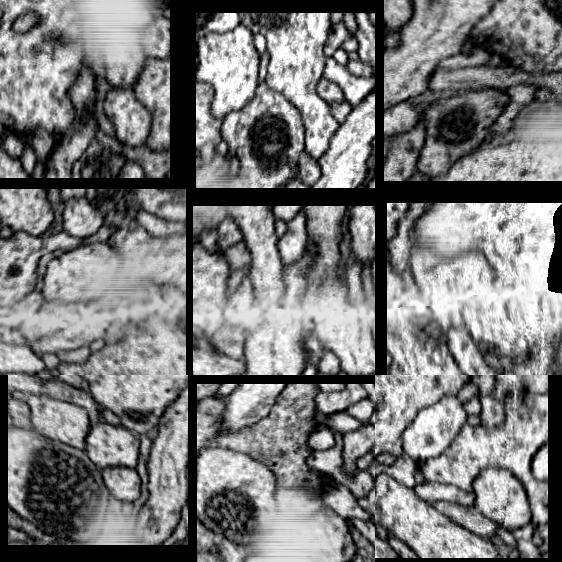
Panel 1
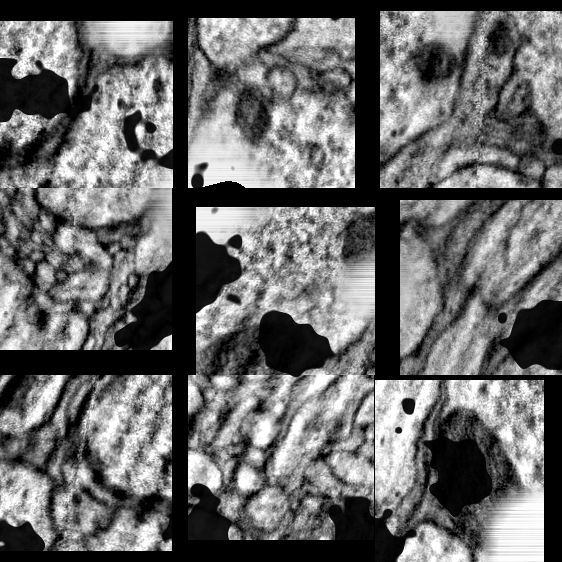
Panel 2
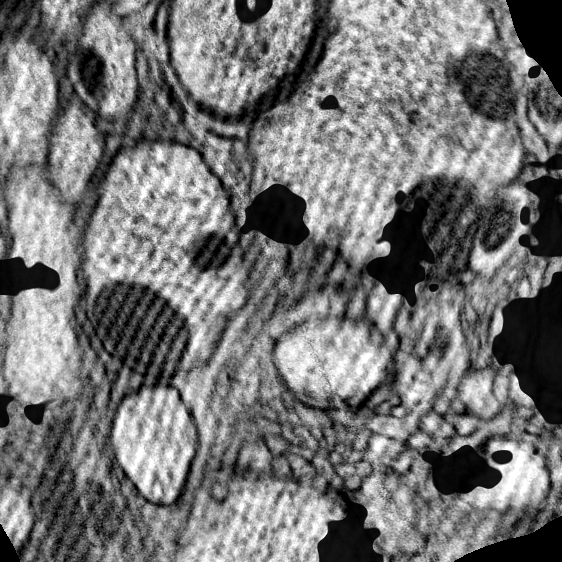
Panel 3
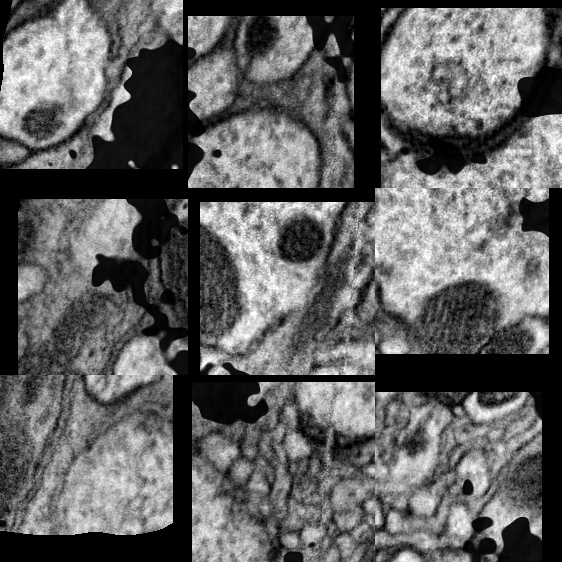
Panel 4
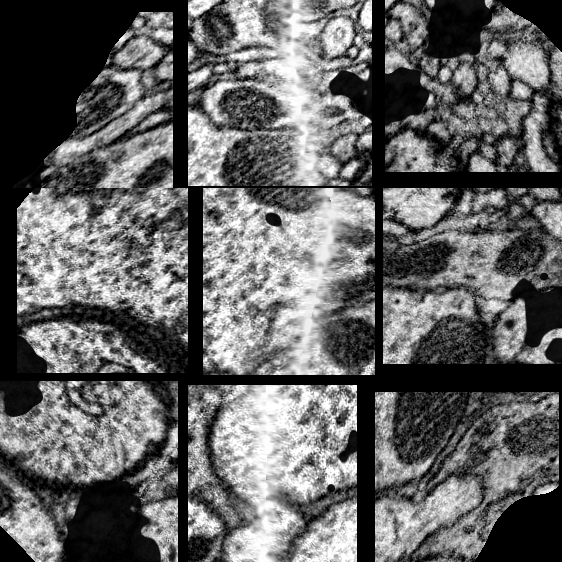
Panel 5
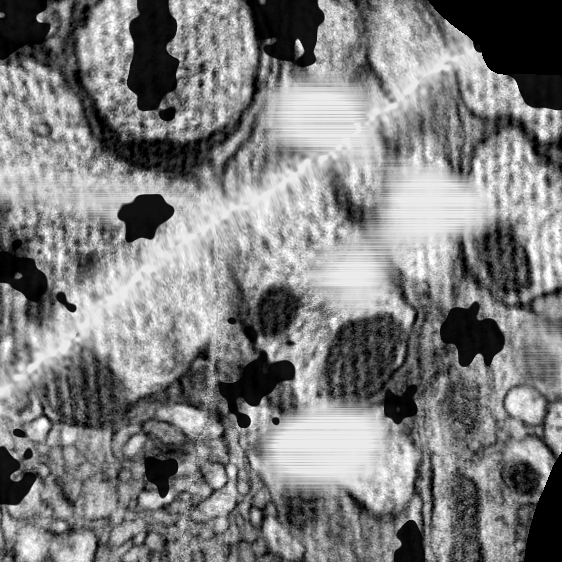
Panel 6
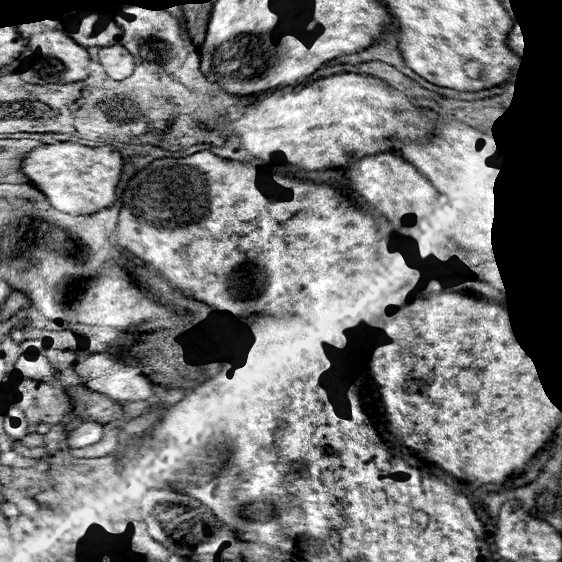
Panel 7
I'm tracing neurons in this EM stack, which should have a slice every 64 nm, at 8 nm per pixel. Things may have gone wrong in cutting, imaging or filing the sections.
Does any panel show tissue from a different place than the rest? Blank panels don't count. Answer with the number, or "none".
1

